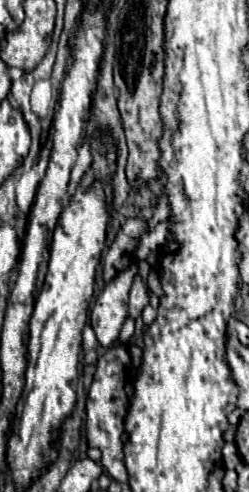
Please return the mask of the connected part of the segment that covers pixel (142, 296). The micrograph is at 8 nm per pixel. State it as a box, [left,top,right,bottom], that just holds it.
[128,277,148,321]

